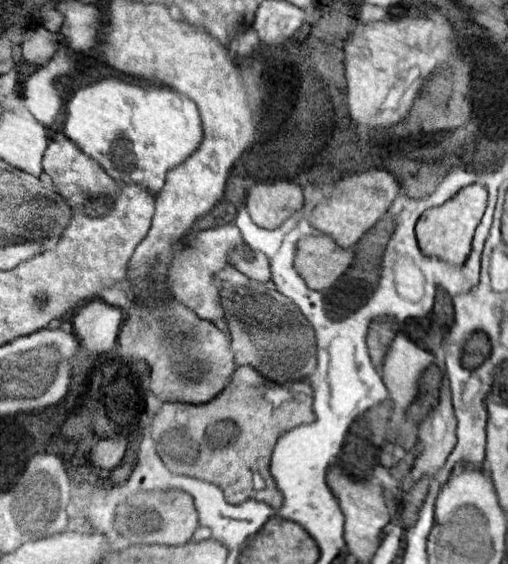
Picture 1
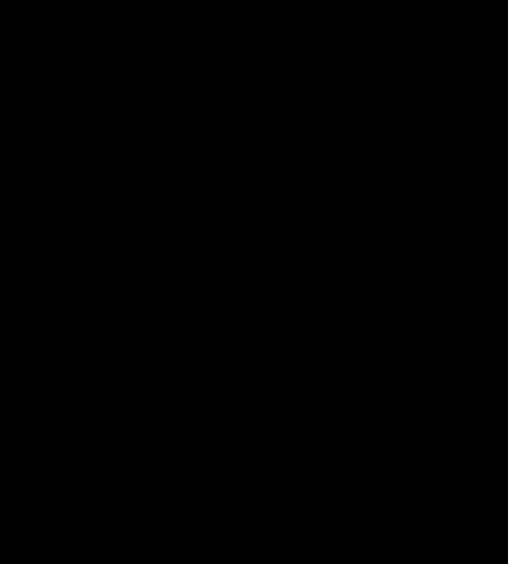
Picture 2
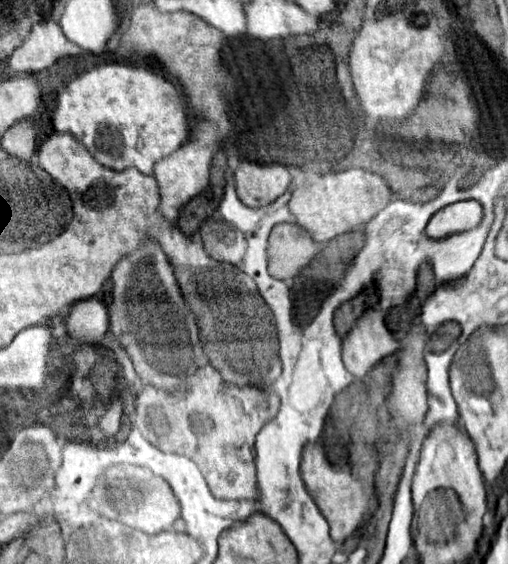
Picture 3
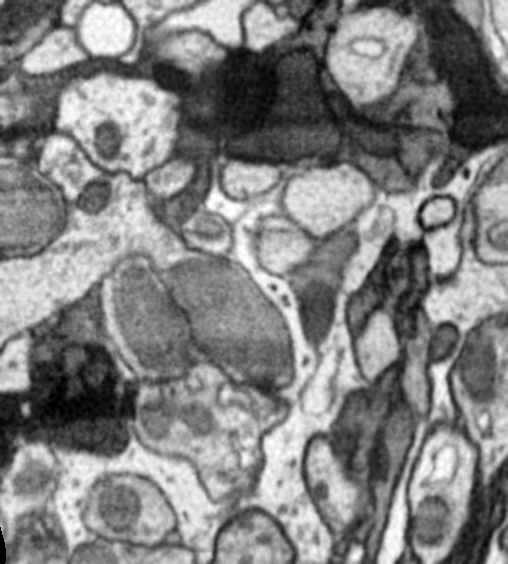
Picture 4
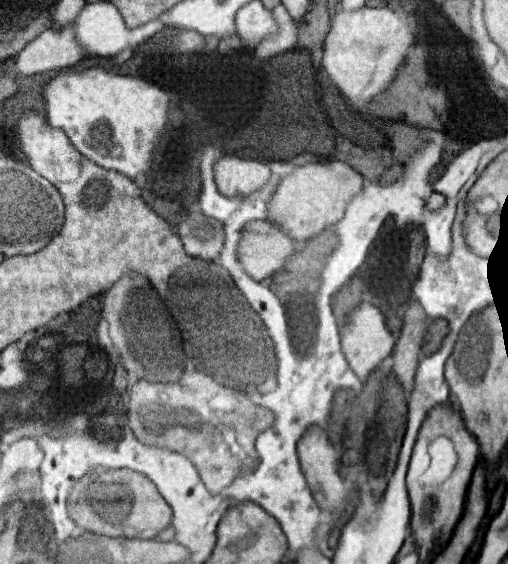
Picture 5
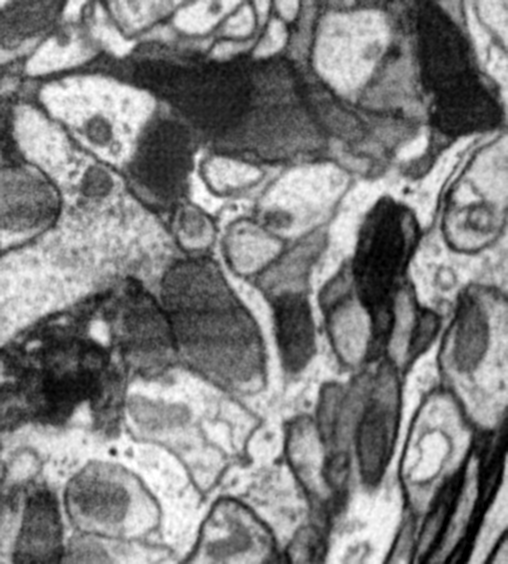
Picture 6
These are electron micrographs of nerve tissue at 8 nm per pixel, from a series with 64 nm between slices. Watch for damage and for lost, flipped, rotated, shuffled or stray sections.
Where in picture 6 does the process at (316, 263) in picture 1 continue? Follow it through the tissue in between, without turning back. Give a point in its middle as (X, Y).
(250, 249)

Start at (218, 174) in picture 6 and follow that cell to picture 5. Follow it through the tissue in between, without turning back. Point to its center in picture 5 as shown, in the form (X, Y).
(234, 175)

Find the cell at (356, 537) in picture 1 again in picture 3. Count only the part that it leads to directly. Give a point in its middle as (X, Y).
(342, 497)

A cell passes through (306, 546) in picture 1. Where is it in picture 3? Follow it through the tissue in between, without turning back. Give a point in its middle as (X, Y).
(254, 552)

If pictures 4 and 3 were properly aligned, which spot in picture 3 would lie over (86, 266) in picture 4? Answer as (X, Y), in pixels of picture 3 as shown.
(93, 263)

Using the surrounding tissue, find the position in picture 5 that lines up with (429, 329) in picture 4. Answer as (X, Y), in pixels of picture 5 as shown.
(429, 326)

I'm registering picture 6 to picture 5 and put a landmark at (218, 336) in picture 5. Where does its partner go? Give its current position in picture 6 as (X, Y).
(218, 333)

